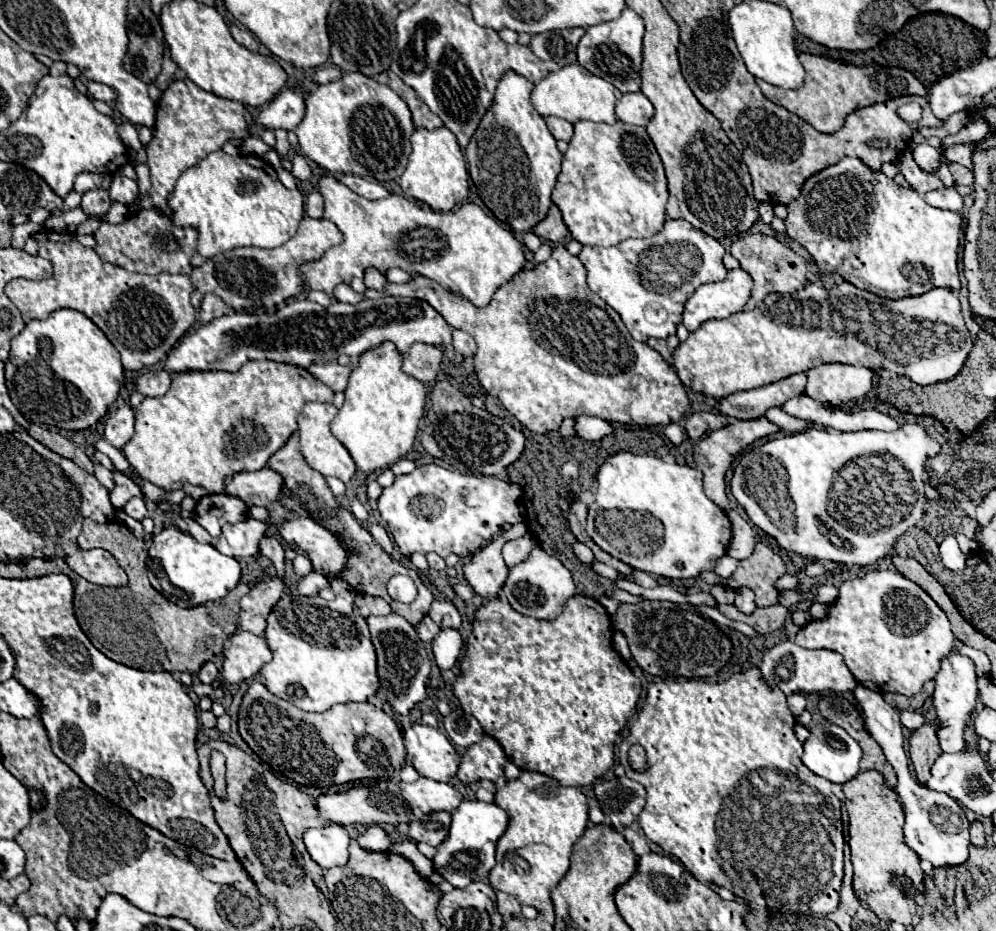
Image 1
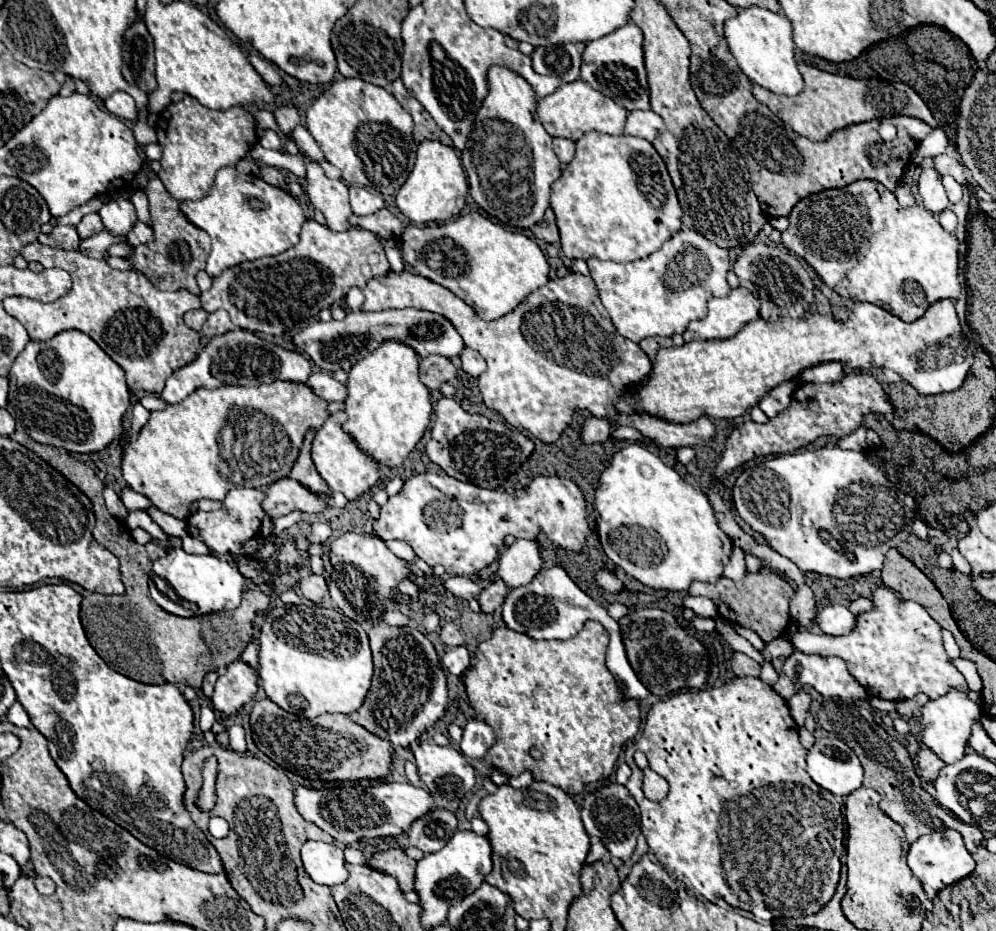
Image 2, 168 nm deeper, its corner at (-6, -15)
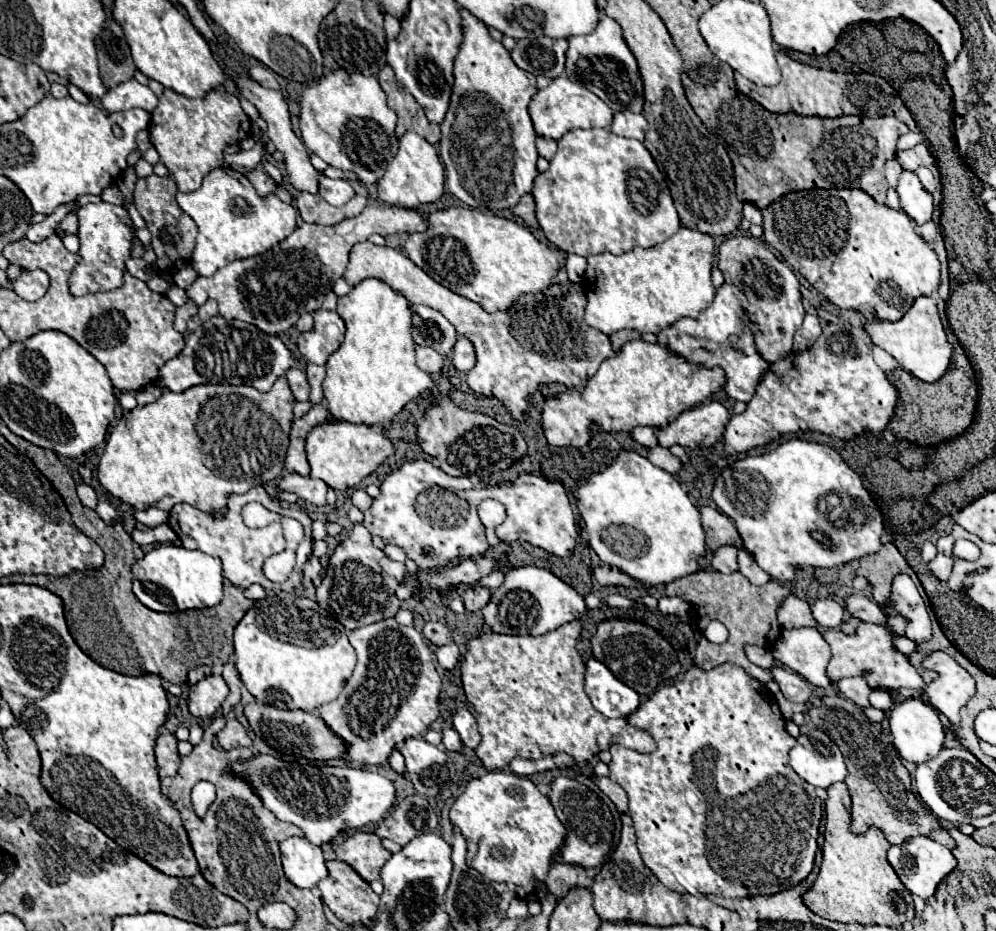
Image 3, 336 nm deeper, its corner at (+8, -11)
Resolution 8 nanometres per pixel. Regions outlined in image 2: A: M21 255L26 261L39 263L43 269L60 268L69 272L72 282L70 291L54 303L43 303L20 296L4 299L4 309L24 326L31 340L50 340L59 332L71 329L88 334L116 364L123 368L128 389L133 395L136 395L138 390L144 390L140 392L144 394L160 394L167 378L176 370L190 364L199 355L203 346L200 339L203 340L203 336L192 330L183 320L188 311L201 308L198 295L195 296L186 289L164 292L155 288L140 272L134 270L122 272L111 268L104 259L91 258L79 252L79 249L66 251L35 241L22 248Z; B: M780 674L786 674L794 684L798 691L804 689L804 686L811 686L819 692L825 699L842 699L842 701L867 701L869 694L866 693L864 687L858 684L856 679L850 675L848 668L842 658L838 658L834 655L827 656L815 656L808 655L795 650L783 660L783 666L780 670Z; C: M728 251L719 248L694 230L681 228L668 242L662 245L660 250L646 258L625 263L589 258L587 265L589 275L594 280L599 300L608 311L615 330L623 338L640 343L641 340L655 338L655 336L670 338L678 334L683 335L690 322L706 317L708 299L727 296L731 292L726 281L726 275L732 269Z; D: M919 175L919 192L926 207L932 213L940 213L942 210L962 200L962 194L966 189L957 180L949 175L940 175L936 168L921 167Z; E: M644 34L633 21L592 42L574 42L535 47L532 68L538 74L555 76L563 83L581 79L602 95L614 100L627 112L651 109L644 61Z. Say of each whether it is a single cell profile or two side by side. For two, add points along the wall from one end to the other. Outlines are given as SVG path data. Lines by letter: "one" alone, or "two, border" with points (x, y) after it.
A: one
B: one
C: one
D: two, border (943, 175), (942, 185), (946, 192), (946, 197), (951, 203)
E: two, border (585, 43), (580, 57), (581, 78)

